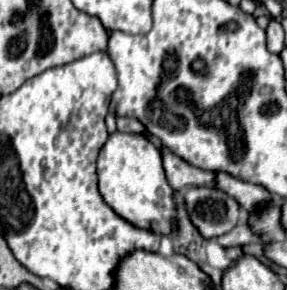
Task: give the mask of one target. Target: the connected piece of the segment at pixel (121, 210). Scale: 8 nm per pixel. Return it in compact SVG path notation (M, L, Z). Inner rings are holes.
M124 132L110 134L98 156L98 186L104 202L130 224L164 236L174 226L172 188L162 168L162 156L148 138Z

